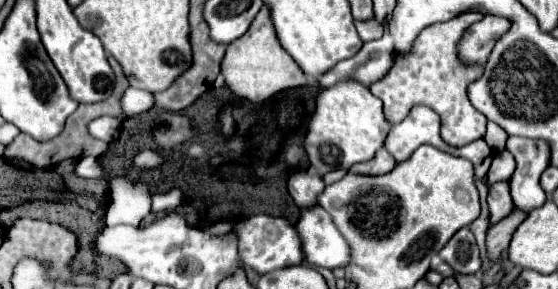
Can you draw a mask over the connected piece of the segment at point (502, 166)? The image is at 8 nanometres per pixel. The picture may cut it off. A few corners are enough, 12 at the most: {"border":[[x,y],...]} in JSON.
{"border":[[508,150],[492,160],[486,180],[506,182],[512,178],[516,162]]}

